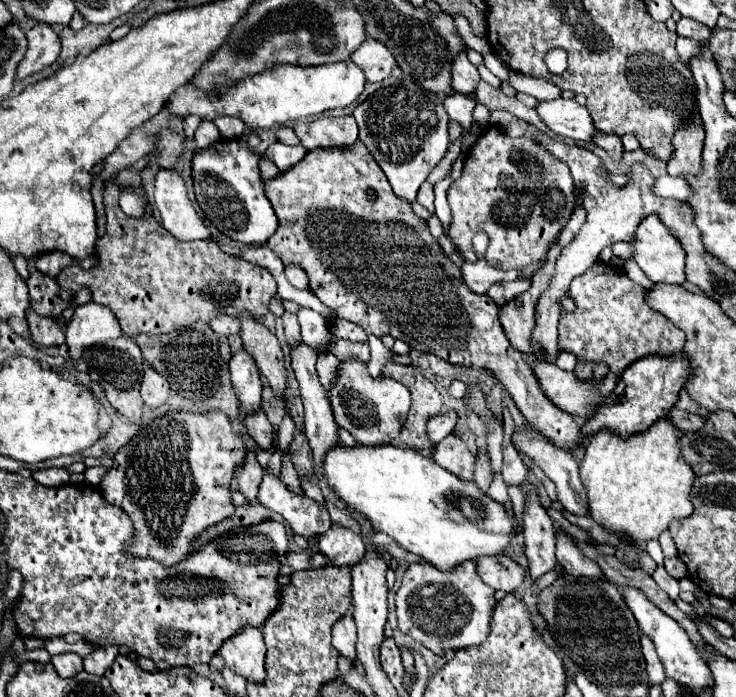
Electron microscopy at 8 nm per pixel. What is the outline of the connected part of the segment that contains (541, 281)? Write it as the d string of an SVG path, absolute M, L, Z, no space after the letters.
M554 246L548 252L548 262L544 264L544 268L540 268L540 274L532 276L534 278L532 288L524 294L518 294L516 298L512 298L500 308L500 322L506 332L506 338L522 354L538 354L538 356L544 354L544 348L532 340L532 330L536 326L534 308L536 308L536 300L550 284L558 254L560 254L560 248Z

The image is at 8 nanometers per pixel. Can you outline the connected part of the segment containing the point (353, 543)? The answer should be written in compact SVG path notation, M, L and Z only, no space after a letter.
M332 524L324 536L320 536L318 550L330 560L332 566L356 566L366 554L366 546L358 534L338 524Z

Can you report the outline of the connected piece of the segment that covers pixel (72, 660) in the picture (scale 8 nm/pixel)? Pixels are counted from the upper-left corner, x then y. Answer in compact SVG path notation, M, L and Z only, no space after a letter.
M58 654L58 656L52 656L52 664L56 666L56 672L62 678L72 678L78 672L84 670L82 658L78 654Z

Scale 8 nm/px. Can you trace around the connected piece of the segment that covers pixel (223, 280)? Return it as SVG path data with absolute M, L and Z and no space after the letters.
M108 182L104 188L108 226L106 226L106 234L96 240L100 264L92 270L82 270L78 264L66 266L58 274L58 284L62 288L80 290L88 286L94 294L94 302L104 304L114 312L126 336L128 336L128 326L134 326L134 330L130 330L130 334L134 332L134 336L138 334L152 336L152 334L166 334L166 332L184 328L194 322L208 324L214 314L242 314L244 310L248 310L254 316L258 314L260 318L268 314L268 302L276 294L276 280L266 268L224 254L214 240L182 242L182 240L176 240L154 218L130 218L120 210L118 194L120 194L118 186L114 182Z

